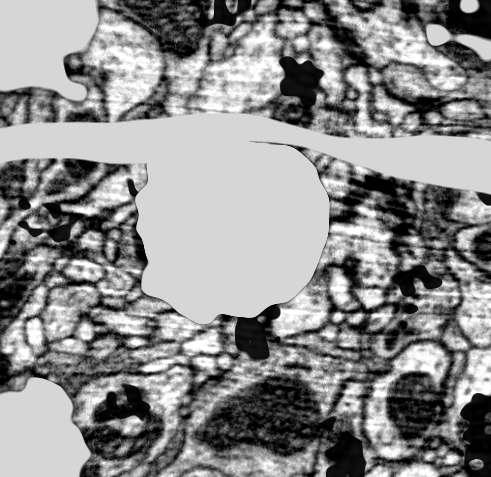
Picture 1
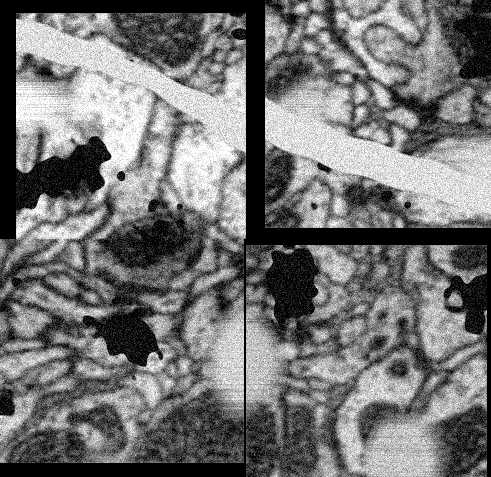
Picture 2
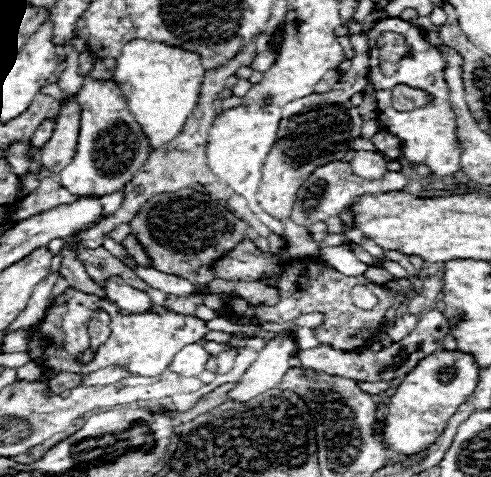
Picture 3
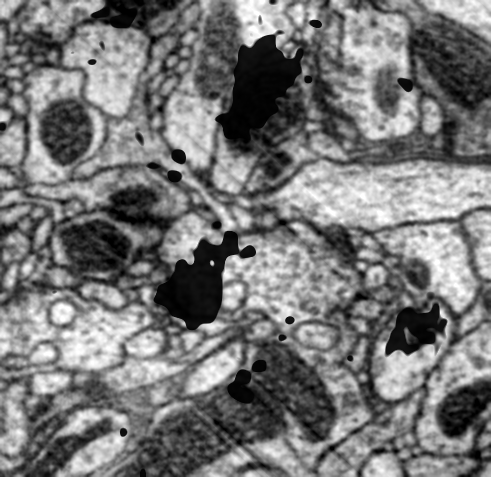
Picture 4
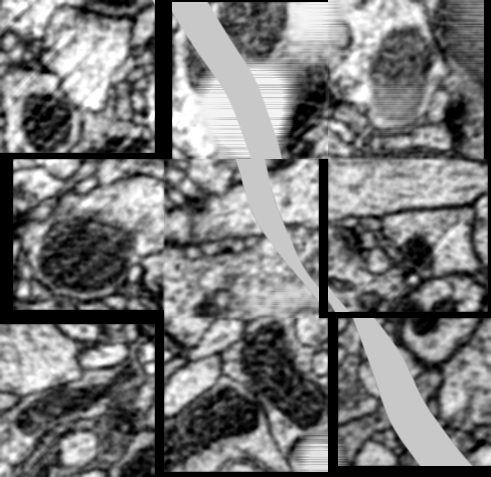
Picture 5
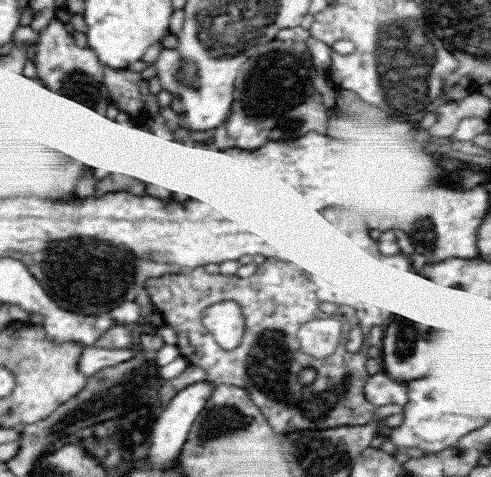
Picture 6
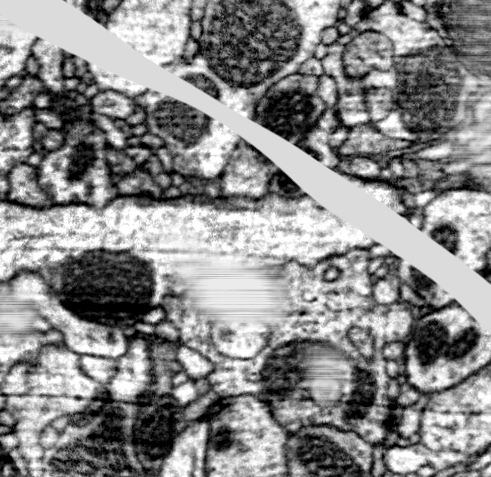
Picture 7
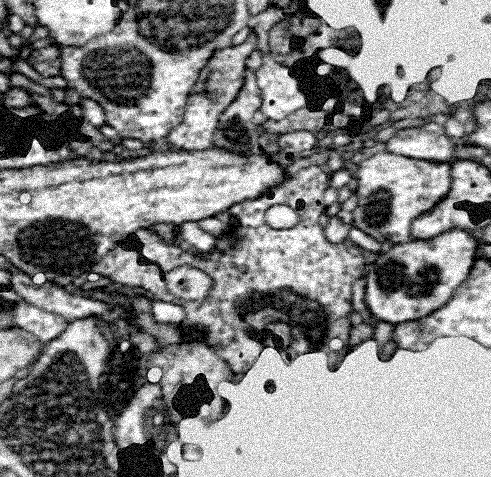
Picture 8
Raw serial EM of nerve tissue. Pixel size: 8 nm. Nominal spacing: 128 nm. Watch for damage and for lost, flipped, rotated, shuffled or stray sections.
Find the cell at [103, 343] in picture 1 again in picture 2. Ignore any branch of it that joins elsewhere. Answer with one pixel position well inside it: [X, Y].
[52, 372]

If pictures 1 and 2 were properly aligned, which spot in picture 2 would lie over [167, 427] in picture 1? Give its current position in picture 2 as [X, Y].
[130, 444]

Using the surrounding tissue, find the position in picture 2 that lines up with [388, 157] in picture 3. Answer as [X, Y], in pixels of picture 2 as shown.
[362, 99]

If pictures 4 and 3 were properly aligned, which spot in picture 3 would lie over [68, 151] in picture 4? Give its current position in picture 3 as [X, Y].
[118, 158]

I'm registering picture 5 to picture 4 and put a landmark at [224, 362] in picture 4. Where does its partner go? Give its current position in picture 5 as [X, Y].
[212, 363]

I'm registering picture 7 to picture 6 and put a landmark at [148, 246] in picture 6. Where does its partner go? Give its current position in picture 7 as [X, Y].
[167, 257]

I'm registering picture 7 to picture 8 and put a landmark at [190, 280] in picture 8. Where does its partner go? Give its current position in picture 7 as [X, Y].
[238, 331]

